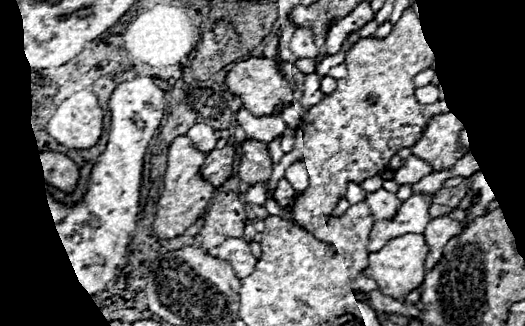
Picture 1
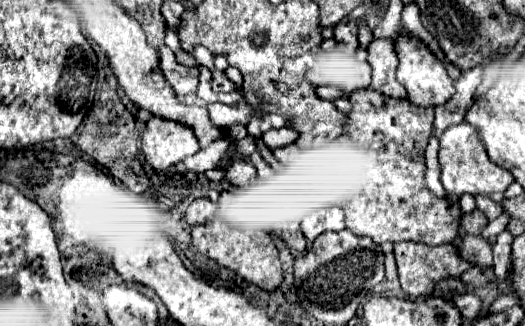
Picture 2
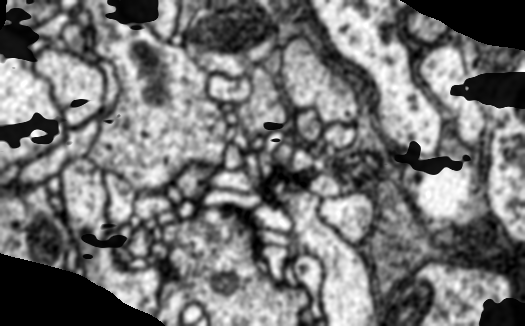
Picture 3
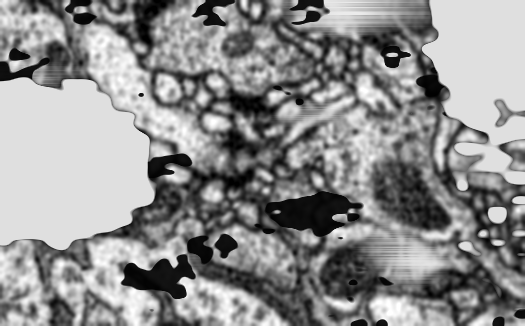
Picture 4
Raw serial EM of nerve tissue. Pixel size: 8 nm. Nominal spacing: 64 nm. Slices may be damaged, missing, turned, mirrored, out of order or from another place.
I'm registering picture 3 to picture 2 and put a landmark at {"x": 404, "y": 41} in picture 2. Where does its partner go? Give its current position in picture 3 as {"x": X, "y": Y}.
{"x": 86, "y": 225}

